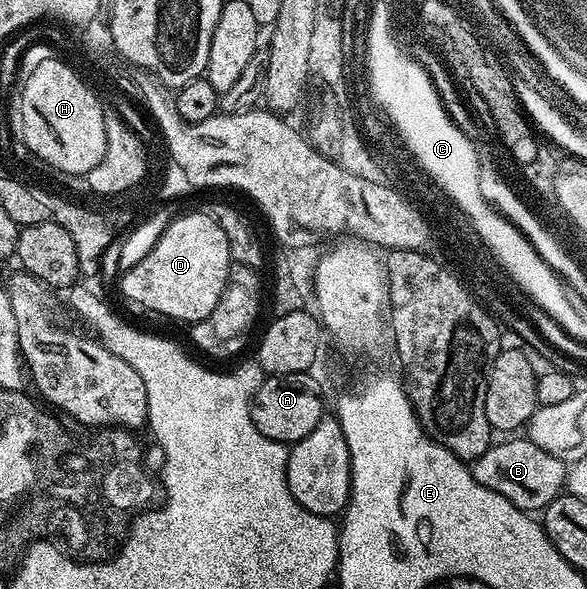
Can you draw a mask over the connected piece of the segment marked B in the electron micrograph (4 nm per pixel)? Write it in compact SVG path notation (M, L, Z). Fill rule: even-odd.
M516 435L511 439L500 440L493 443L481 457L471 462L470 468L474 479L478 479L482 487L490 487L490 491L498 491L498 495L510 499L510 503L525 511L542 511L555 497L565 492L565 462L542 451L542 447L538 447L523 436Z

